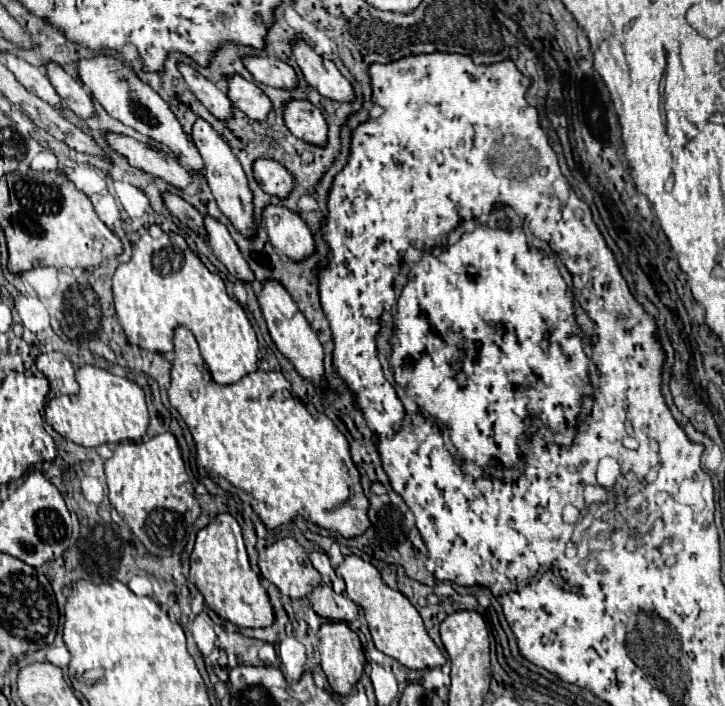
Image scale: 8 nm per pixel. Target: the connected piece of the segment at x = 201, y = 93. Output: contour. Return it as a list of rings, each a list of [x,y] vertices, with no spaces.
[[[181,64],[179,66],[185,82],[189,84],[191,92],[195,94],[195,98],[217,118],[217,120],[229,120],[233,118],[233,102],[227,98],[227,94],[223,94],[219,88],[215,88],[215,84],[211,84],[205,76],[201,76],[195,68]]]

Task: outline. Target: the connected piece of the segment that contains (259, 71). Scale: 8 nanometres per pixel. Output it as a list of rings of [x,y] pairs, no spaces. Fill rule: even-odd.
[[[245,58],[245,60],[247,70],[253,74],[253,78],[265,86],[293,90],[299,84],[295,70],[281,60],[269,60],[269,58]]]

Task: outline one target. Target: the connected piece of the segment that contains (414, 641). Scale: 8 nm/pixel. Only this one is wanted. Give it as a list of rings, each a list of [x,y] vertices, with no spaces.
[[[351,554],[337,568],[337,576],[339,574],[347,584],[349,598],[363,608],[367,624],[369,624],[369,632],[373,636],[377,650],[395,658],[397,662],[401,662],[403,666],[407,666],[411,670],[437,668],[437,666],[445,664],[445,656],[441,654],[441,650],[435,646],[435,642],[425,632],[423,620],[421,620],[419,612],[415,610],[415,606],[399,590],[389,588],[373,564],[363,562],[359,556]]]

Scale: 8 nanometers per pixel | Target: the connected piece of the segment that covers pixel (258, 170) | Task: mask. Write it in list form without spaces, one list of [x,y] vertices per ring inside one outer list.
[[[255,160],[253,174],[255,174],[257,184],[269,196],[277,196],[279,200],[283,200],[293,192],[291,172],[275,160]]]

